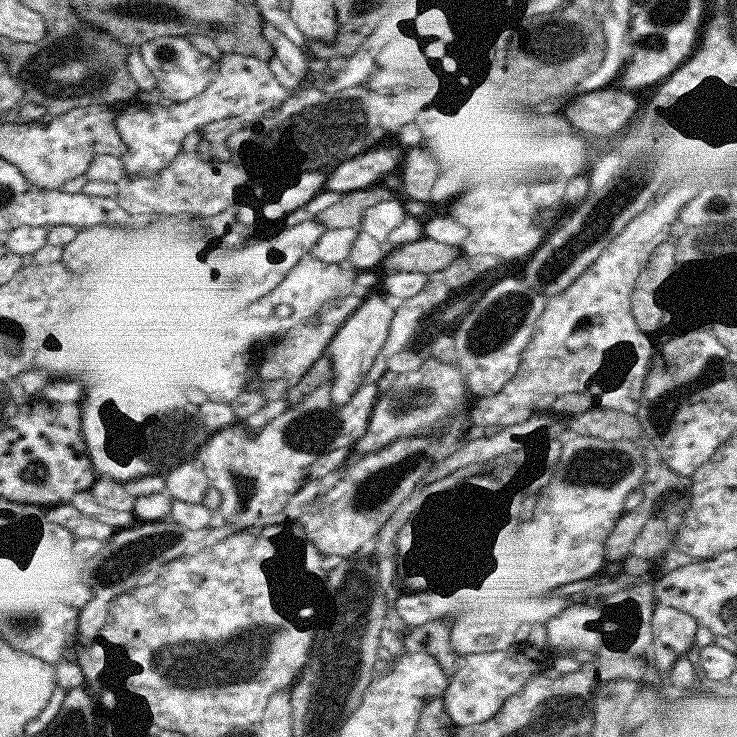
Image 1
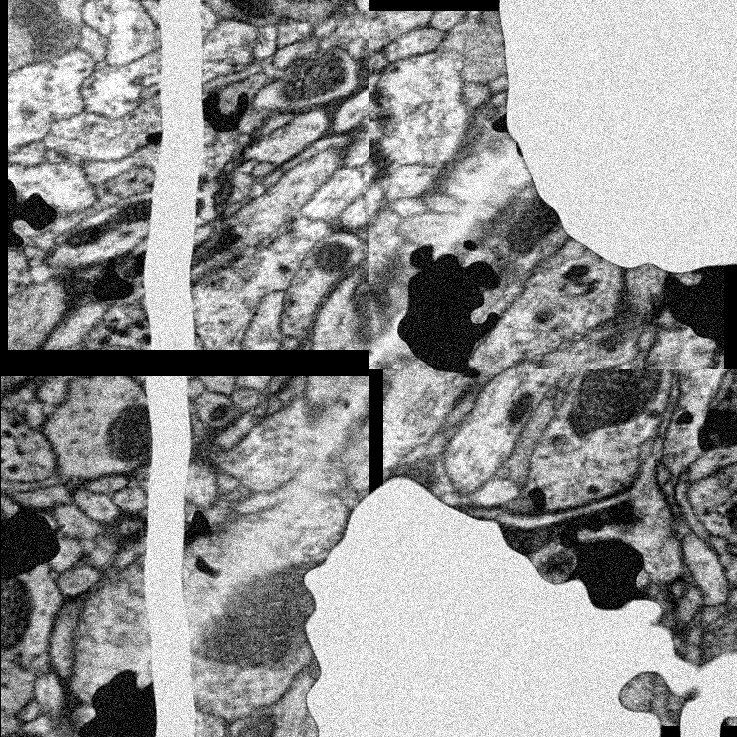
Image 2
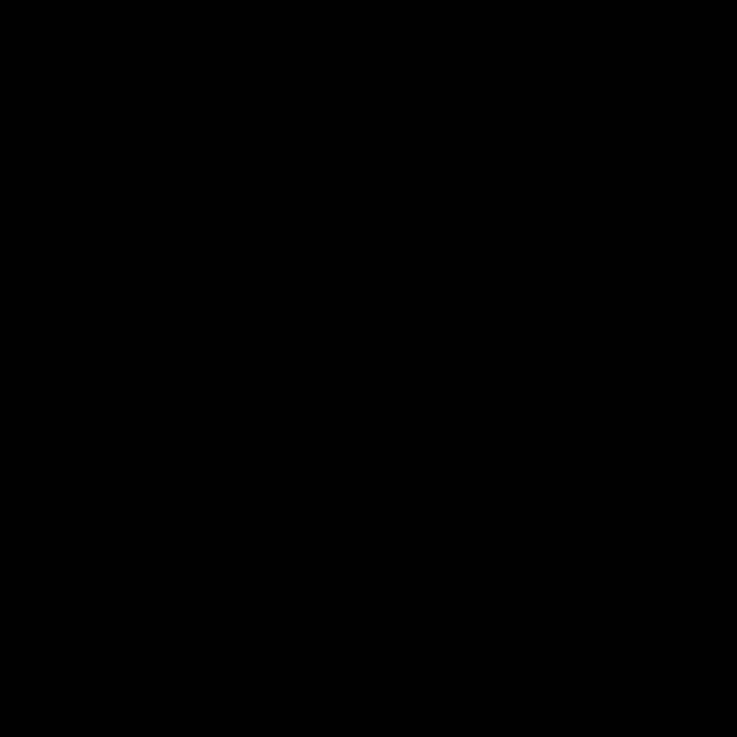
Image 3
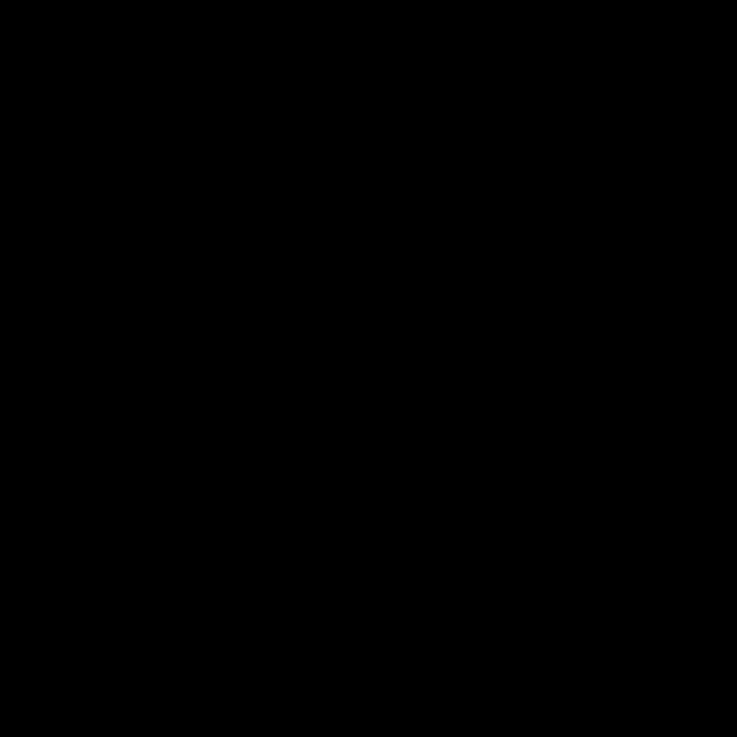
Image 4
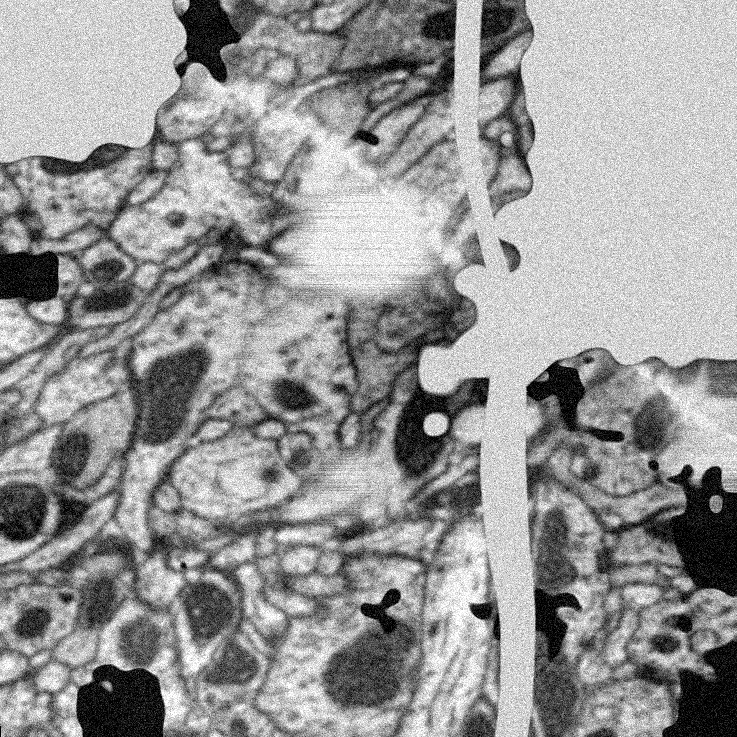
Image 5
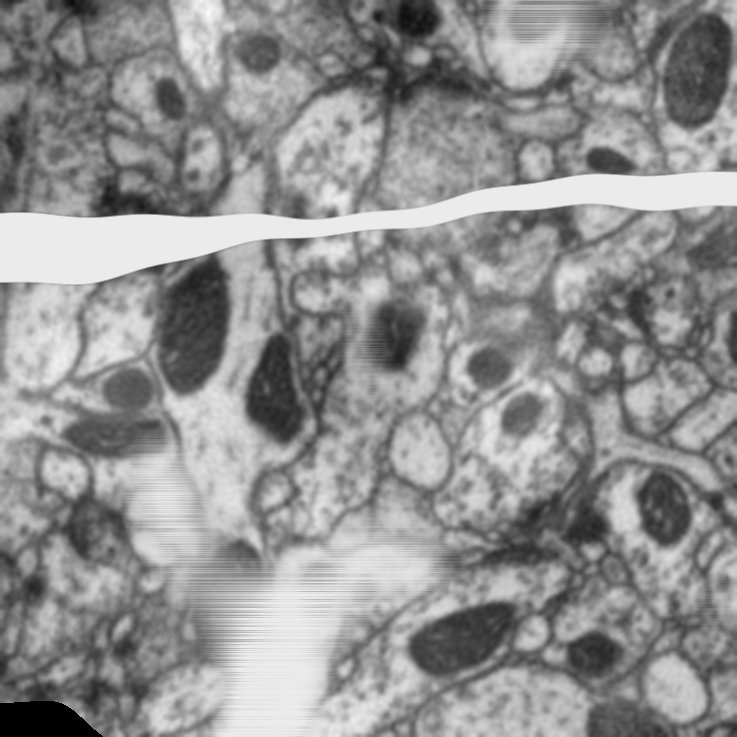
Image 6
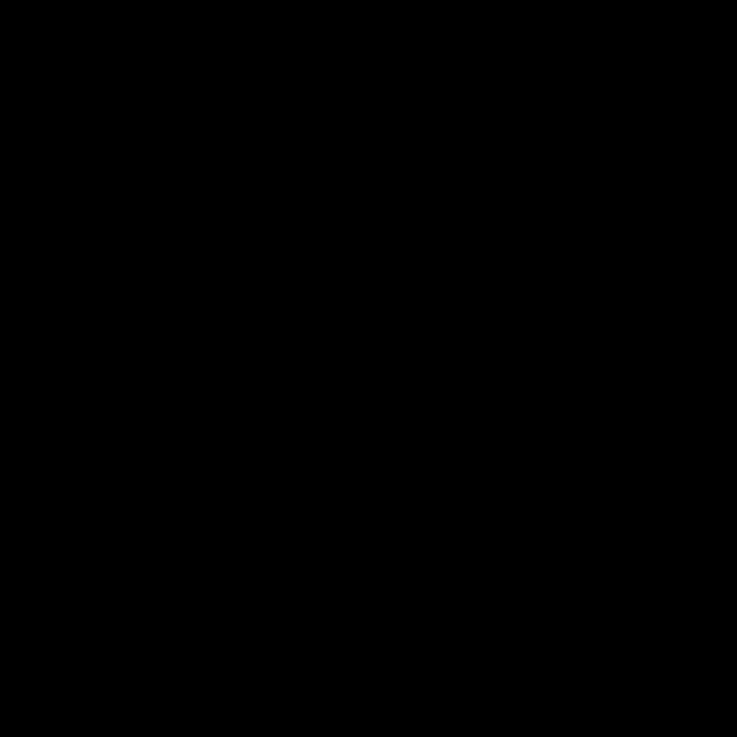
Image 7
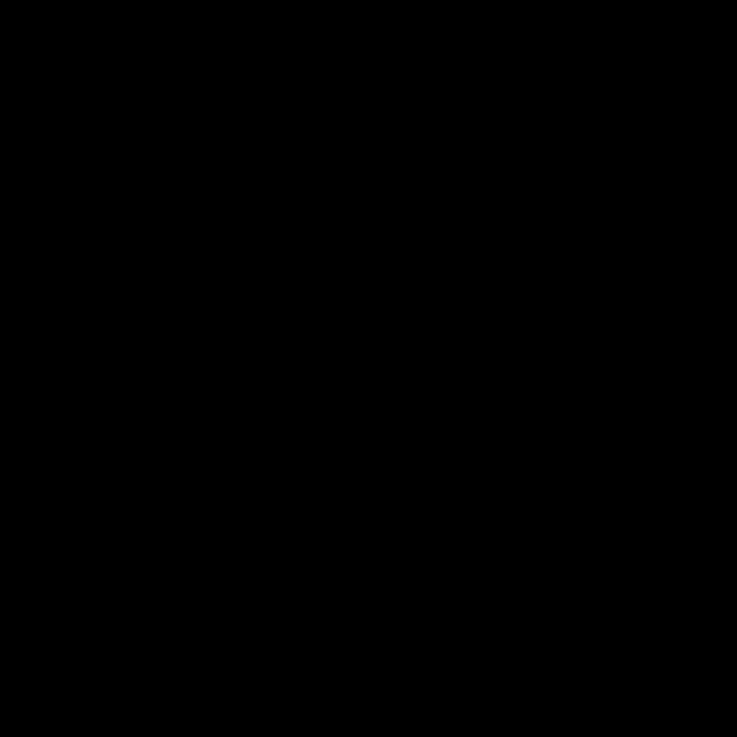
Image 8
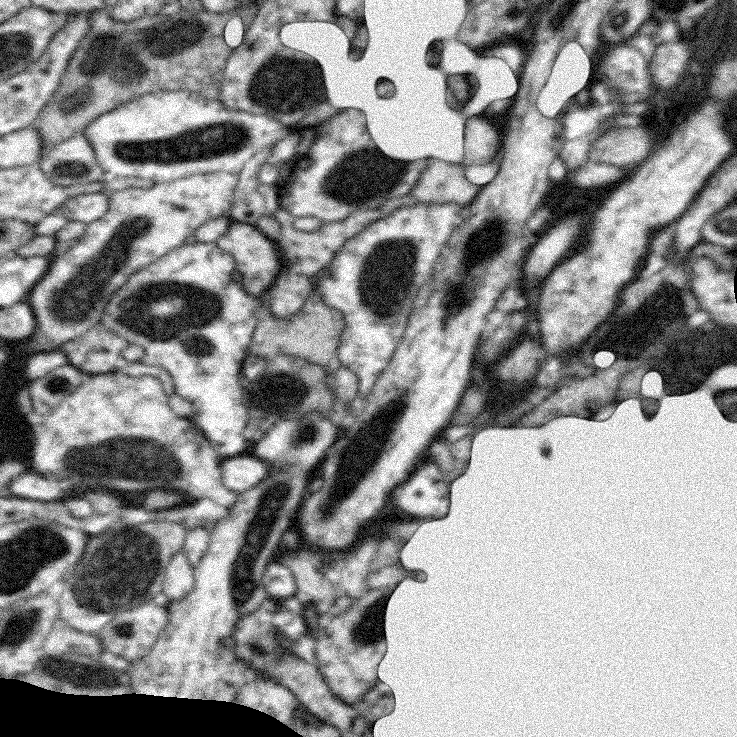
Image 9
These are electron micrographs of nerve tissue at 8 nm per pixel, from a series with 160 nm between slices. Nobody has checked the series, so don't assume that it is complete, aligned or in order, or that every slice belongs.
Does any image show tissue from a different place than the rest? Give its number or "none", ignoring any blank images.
6

